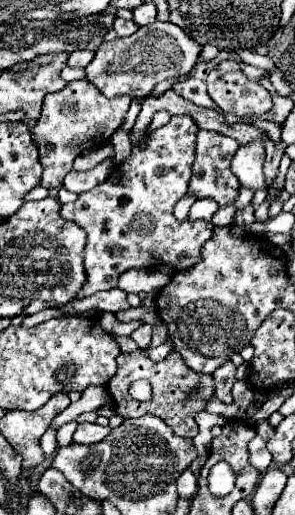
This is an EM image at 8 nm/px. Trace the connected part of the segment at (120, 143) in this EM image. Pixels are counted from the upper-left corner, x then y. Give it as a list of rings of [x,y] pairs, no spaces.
[[[117,130],[111,138],[113,146],[115,146],[115,158],[117,162],[123,162],[125,158],[129,158],[129,150],[131,150],[131,140],[129,140],[129,134],[125,130]]]

